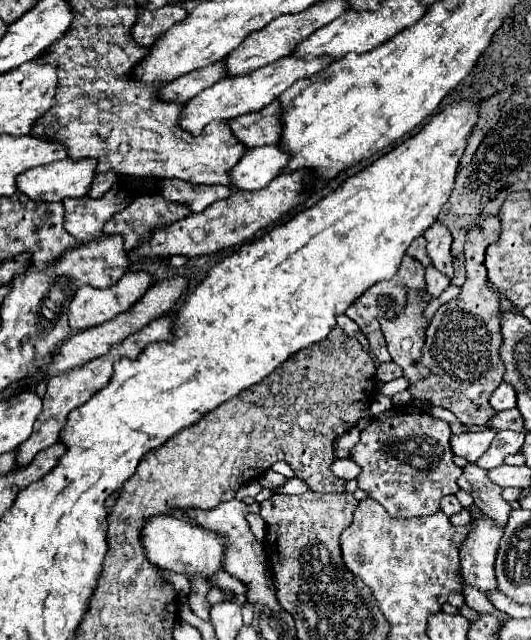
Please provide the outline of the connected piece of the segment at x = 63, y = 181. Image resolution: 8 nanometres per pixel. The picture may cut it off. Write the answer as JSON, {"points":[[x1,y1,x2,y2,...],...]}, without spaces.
{"points":[[58,160,46,166,36,166,32,170,26,170,16,178,16,188,26,194,34,202,62,202,64,198,82,198,88,194,88,188,96,176,92,160]]}

